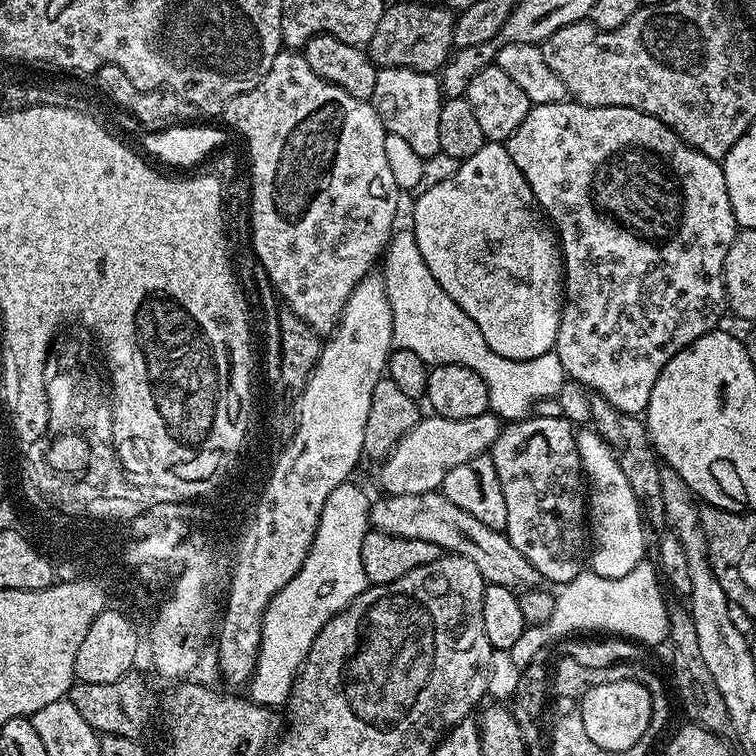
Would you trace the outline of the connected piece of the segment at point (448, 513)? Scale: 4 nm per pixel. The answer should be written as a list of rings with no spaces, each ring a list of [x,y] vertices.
[[[443,491],[398,494],[397,496],[384,494],[381,497],[377,504],[375,501],[368,509],[368,519],[375,531],[385,532],[398,538],[414,538],[422,542],[430,542],[445,553],[470,558],[470,562],[474,562],[474,566],[478,566],[478,574],[482,574],[482,578],[490,584],[506,586],[513,590],[523,590],[537,587],[541,583],[542,577],[538,574],[538,570],[534,570],[534,566],[530,566],[530,562],[526,562],[526,558],[522,554],[518,554],[518,549],[514,546],[514,542],[510,542],[508,535],[484,525],[483,522],[478,522],[478,518],[466,514],[466,510],[458,510],[458,506],[454,506],[454,502],[450,502],[450,498],[446,498]]]

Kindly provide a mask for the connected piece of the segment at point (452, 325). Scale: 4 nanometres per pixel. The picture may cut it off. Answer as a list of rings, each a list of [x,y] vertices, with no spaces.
[[[410,230],[393,231],[392,239],[382,257],[382,275],[392,315],[392,342],[396,348],[414,350],[429,366],[438,364],[457,364],[466,366],[486,382],[488,406],[501,421],[515,422],[526,420],[533,415],[539,400],[559,397],[566,382],[564,367],[556,351],[542,354],[529,360],[502,358],[482,338],[482,330],[474,326],[474,318],[438,286],[438,278],[430,274],[422,250]]]

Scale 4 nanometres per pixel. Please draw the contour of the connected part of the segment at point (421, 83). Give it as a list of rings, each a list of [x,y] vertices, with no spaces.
[[[381,68],[374,78],[374,94],[370,101],[387,134],[398,134],[422,159],[428,160],[440,151],[438,118],[442,93],[439,79],[433,73],[413,68]]]

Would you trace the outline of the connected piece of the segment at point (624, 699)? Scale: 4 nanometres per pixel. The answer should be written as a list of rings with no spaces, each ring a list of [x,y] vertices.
[[[634,680],[611,682],[594,686],[580,697],[581,712],[578,719],[586,726],[586,734],[604,753],[629,750],[642,738],[651,720],[651,696],[645,686]]]

